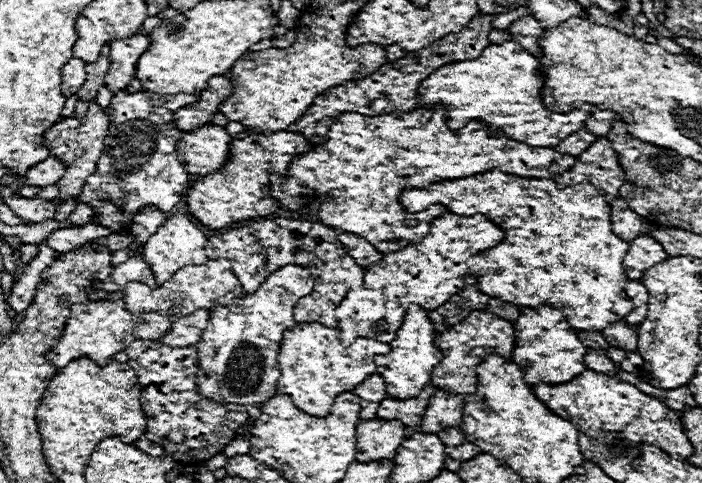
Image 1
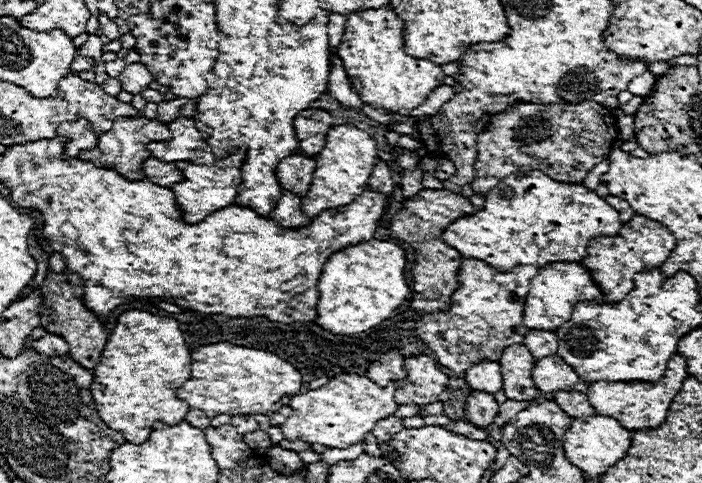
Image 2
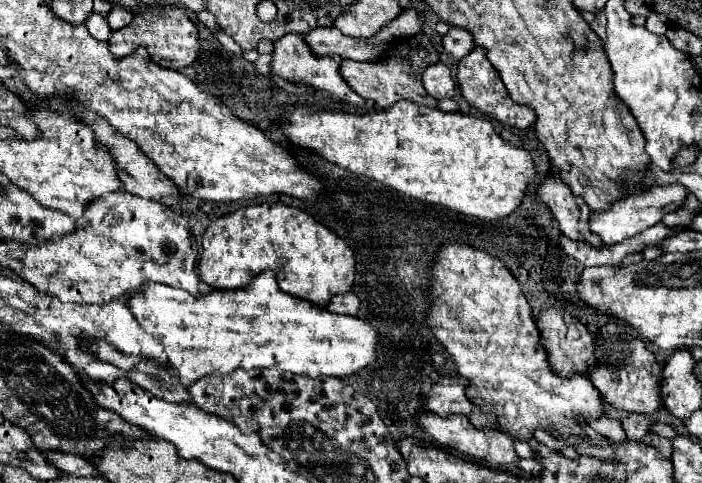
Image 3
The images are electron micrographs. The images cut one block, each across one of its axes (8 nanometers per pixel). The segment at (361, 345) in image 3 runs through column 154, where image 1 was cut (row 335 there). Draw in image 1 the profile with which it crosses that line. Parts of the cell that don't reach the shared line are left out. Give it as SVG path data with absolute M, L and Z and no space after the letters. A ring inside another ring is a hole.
M296 324L292 330L284 332L278 354L278 394L288 394L296 408L306 414L328 416L336 396L340 392L350 392L356 384L372 376L376 372L374 356L388 354L390 350L388 344L370 338L358 338L354 344L344 346L338 334L338 328L328 328L324 324Z

